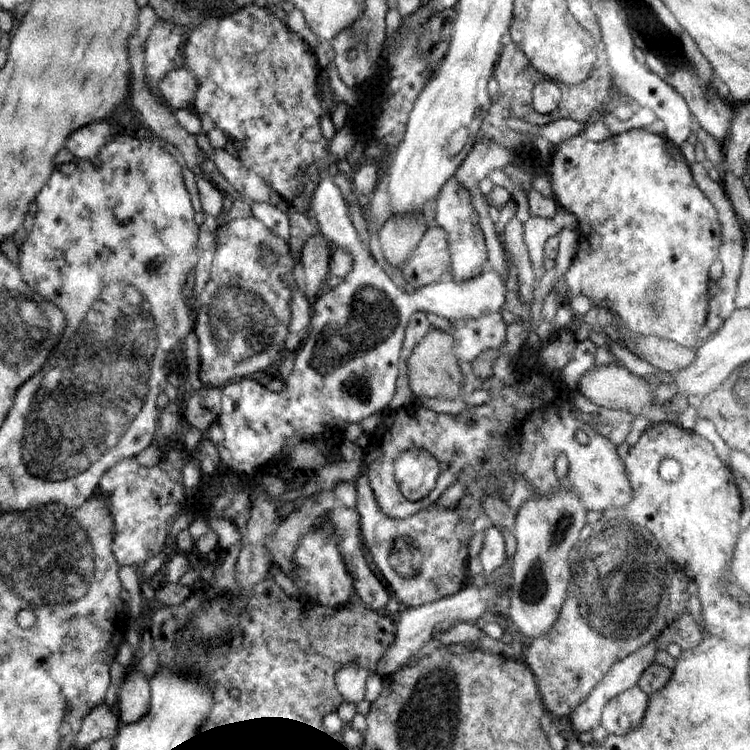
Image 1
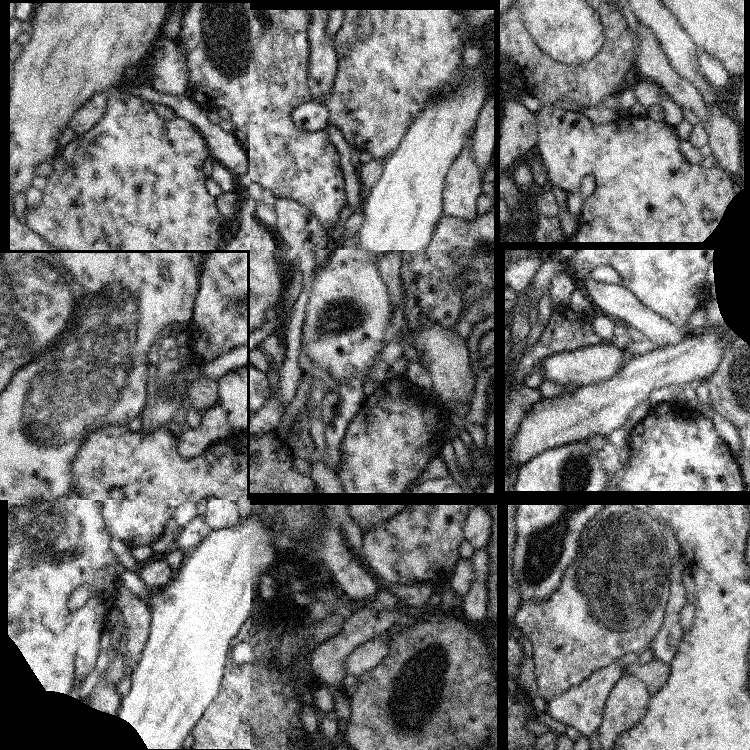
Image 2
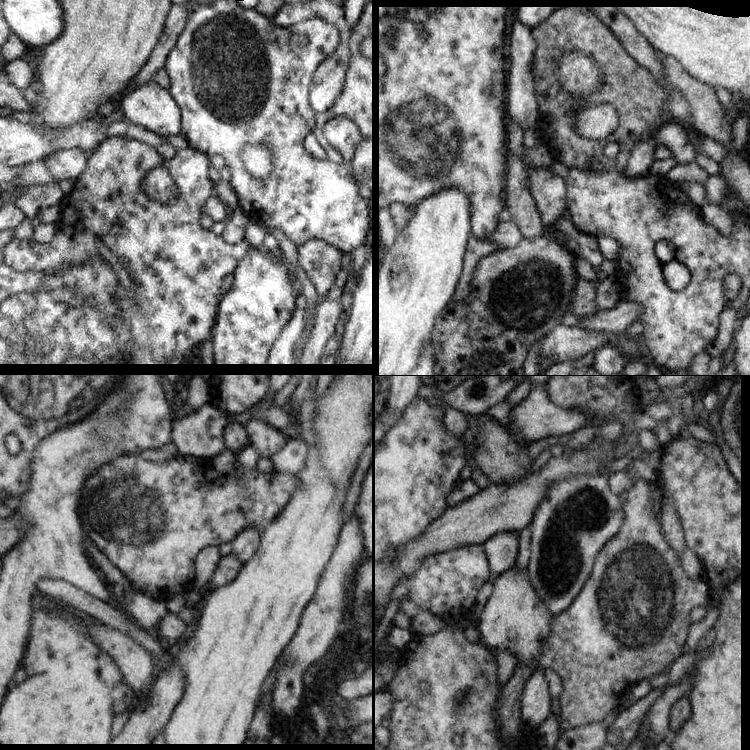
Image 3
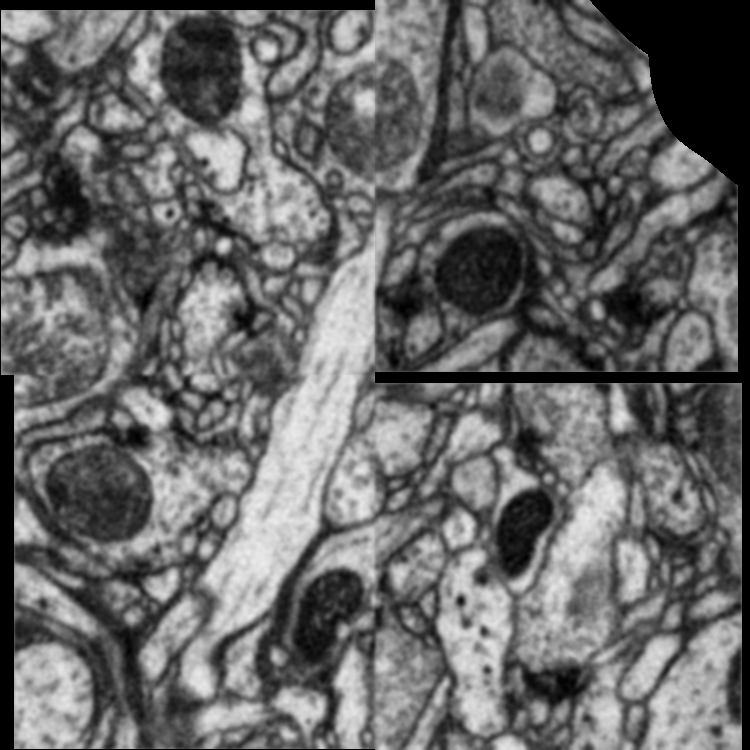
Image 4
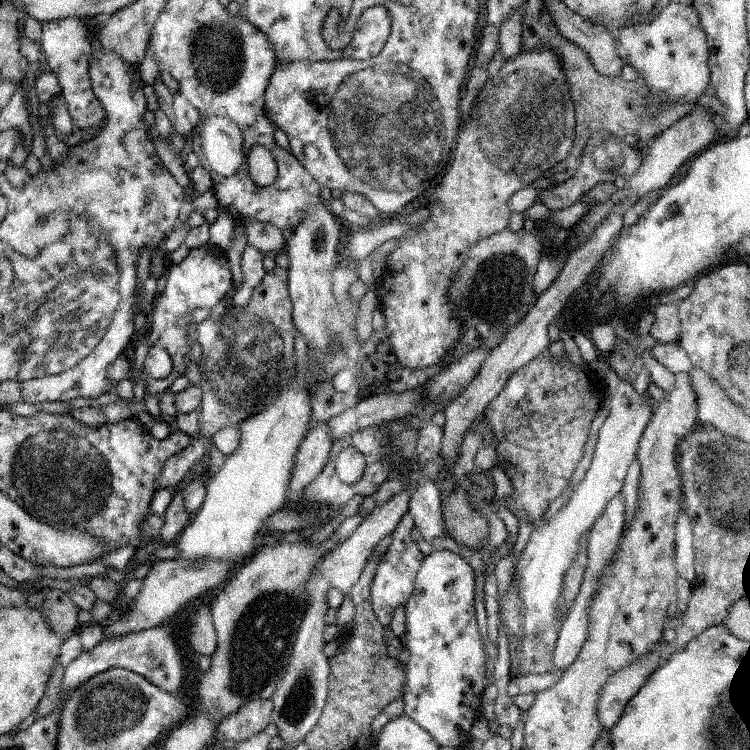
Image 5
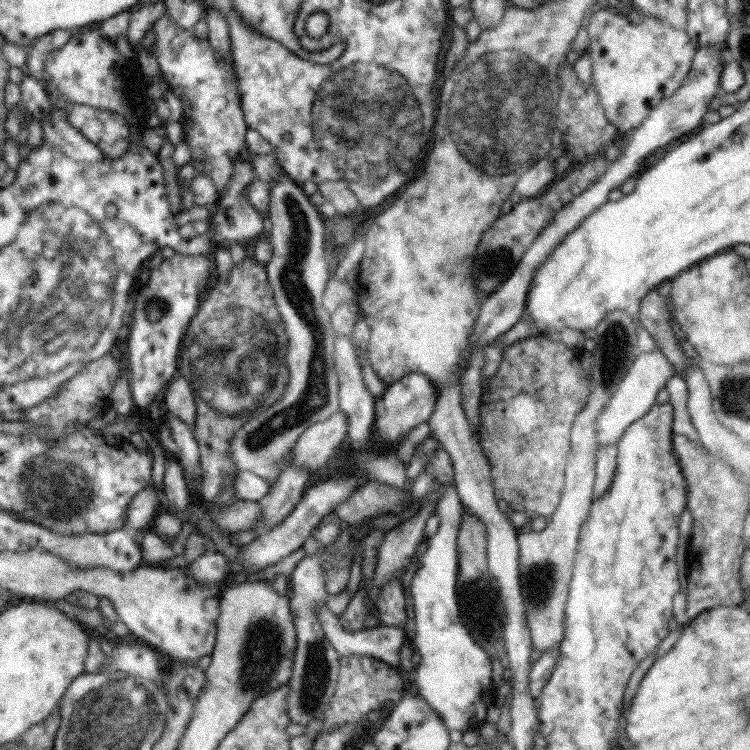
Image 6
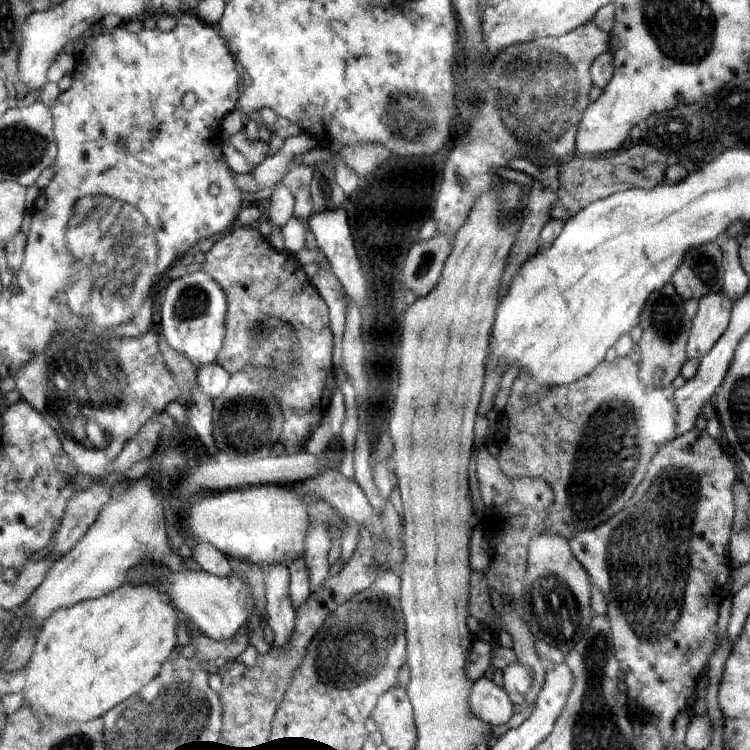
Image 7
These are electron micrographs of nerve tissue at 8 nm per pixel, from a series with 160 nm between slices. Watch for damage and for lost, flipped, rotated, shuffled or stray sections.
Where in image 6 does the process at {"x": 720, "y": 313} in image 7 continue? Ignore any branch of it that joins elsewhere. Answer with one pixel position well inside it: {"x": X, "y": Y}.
{"x": 636, "y": 396}

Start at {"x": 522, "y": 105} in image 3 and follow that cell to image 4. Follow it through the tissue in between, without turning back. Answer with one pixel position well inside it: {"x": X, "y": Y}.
{"x": 476, "y": 33}

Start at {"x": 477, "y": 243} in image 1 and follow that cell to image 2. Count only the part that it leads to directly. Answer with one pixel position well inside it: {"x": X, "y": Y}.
{"x": 464, "y": 184}

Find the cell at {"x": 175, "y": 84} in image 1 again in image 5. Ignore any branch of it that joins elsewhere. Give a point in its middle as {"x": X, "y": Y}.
{"x": 44, "y": 334}

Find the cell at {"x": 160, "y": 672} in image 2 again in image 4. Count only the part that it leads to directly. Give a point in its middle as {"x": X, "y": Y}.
{"x": 280, "y": 515}

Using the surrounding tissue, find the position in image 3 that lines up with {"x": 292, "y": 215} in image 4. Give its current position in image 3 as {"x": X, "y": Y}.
{"x": 327, "y": 212}

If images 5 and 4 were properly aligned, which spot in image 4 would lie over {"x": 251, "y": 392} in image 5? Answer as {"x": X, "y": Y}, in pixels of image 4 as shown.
{"x": 284, "y": 389}

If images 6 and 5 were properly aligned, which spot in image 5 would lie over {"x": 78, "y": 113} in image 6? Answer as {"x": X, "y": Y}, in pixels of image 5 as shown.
{"x": 99, "y": 106}

